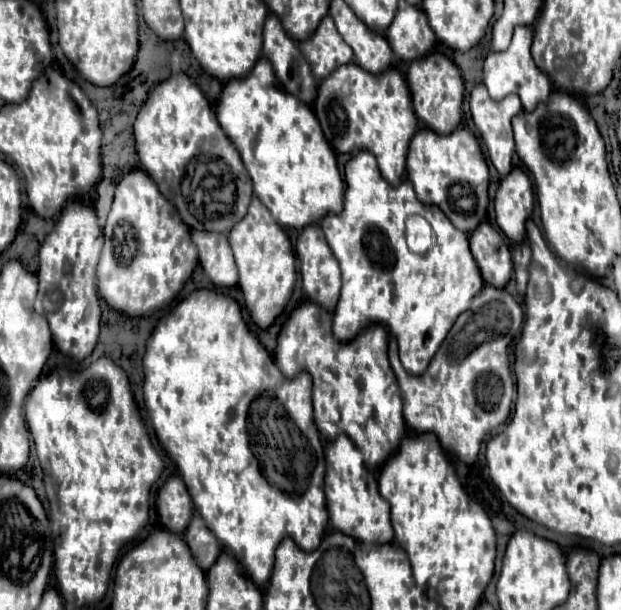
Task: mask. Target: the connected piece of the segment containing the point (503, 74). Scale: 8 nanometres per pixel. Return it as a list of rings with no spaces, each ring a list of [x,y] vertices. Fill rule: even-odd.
[[[518,26],[514,30],[510,48],[504,52],[488,54],[488,58],[484,62],[484,84],[488,88],[490,98],[502,100],[510,94],[518,94],[522,100],[522,108],[526,112],[532,112],[552,92],[552,84],[550,84],[548,76],[538,70],[538,66],[534,64],[534,60],[530,56],[530,46],[532,46],[532,30],[528,26]]]

